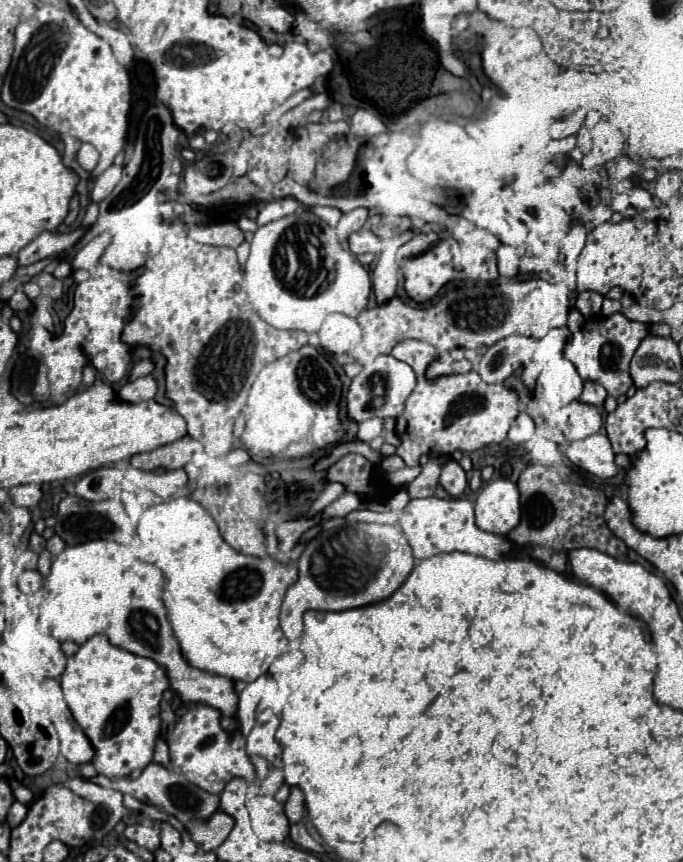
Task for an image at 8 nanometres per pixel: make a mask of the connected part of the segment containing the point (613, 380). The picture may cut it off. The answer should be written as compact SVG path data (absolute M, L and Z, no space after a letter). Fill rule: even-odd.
M613 313L609 317L587 321L577 333L571 335L571 339L565 345L565 357L573 361L577 373L581 373L583 381L599 381L609 395L619 397L625 395L627 389L633 385L629 377L629 361L641 343L641 339L647 335L645 323L629 321L623 313Z

